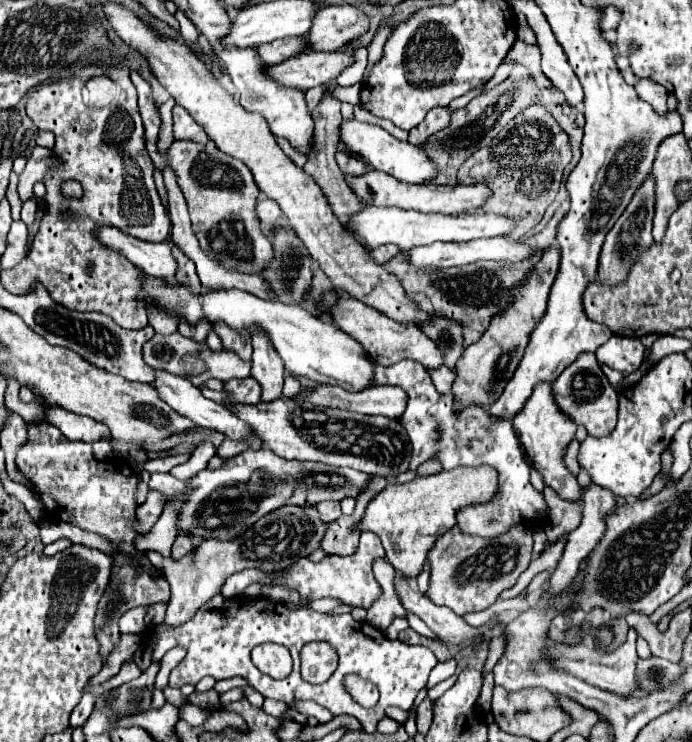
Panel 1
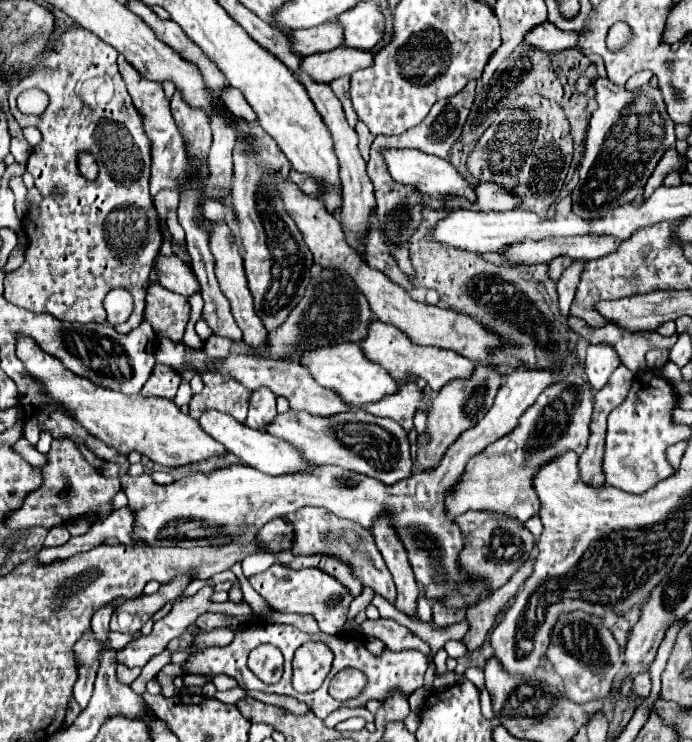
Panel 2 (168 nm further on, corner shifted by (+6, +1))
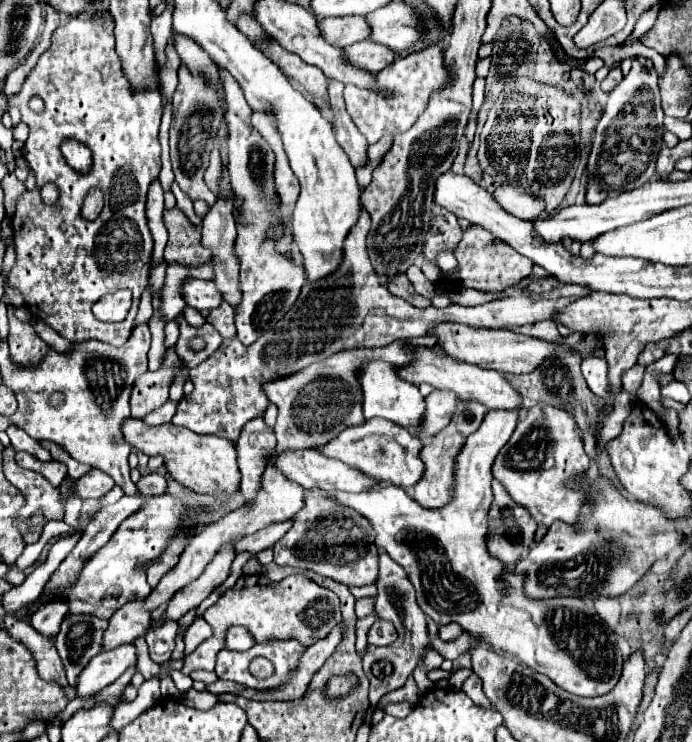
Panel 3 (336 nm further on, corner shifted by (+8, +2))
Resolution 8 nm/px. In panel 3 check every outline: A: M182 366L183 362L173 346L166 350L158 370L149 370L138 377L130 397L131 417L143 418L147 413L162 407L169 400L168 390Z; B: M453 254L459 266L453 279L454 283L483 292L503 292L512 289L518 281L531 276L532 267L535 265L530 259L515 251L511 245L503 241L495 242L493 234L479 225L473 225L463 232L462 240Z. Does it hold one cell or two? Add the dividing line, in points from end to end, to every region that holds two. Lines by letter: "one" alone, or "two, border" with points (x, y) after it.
A: one
B: one

